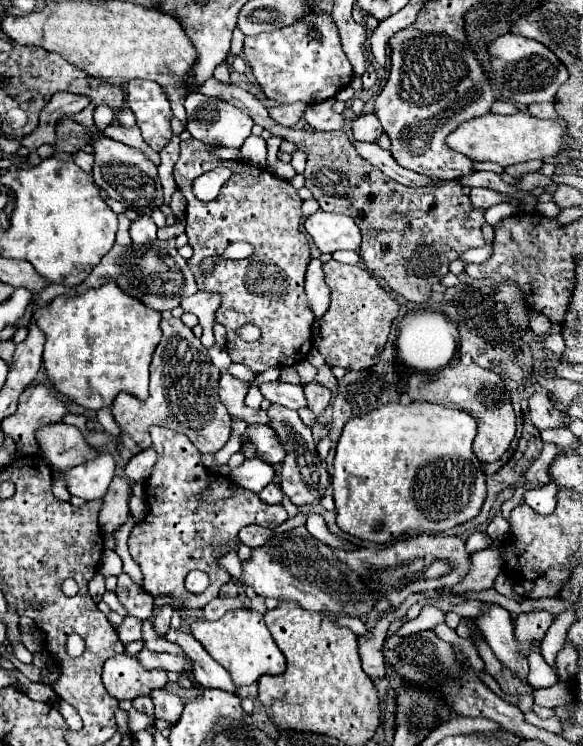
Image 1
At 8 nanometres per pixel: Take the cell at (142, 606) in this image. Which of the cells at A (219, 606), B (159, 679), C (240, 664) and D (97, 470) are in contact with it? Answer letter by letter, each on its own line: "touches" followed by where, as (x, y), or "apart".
A: apart
B: apart
C: apart
D: apart

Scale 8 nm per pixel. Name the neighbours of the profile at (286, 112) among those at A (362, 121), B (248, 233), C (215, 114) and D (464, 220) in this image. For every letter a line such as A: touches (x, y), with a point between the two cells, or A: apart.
A: apart
B: apart
C: apart
D: touches (276, 122)

